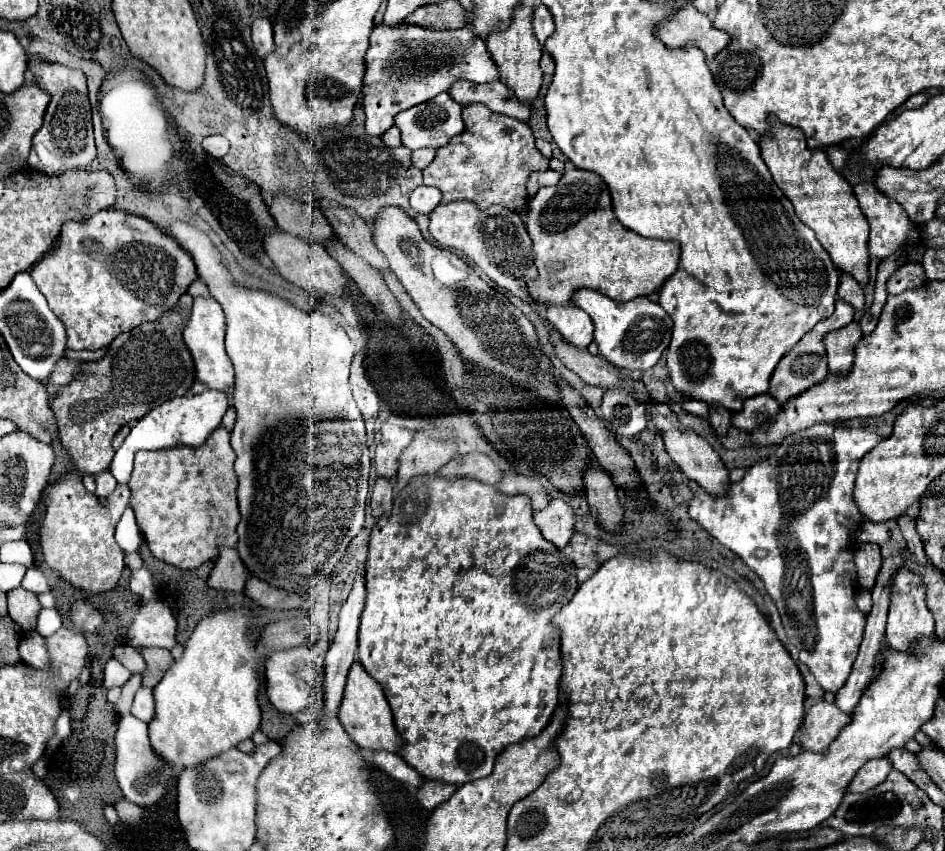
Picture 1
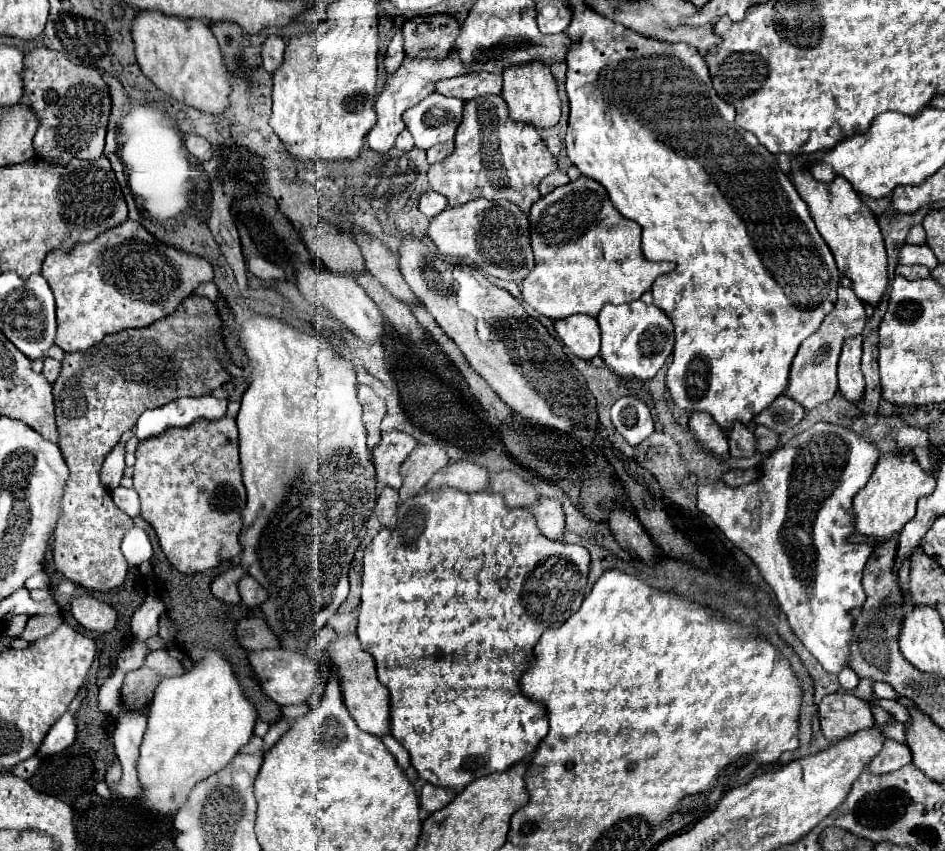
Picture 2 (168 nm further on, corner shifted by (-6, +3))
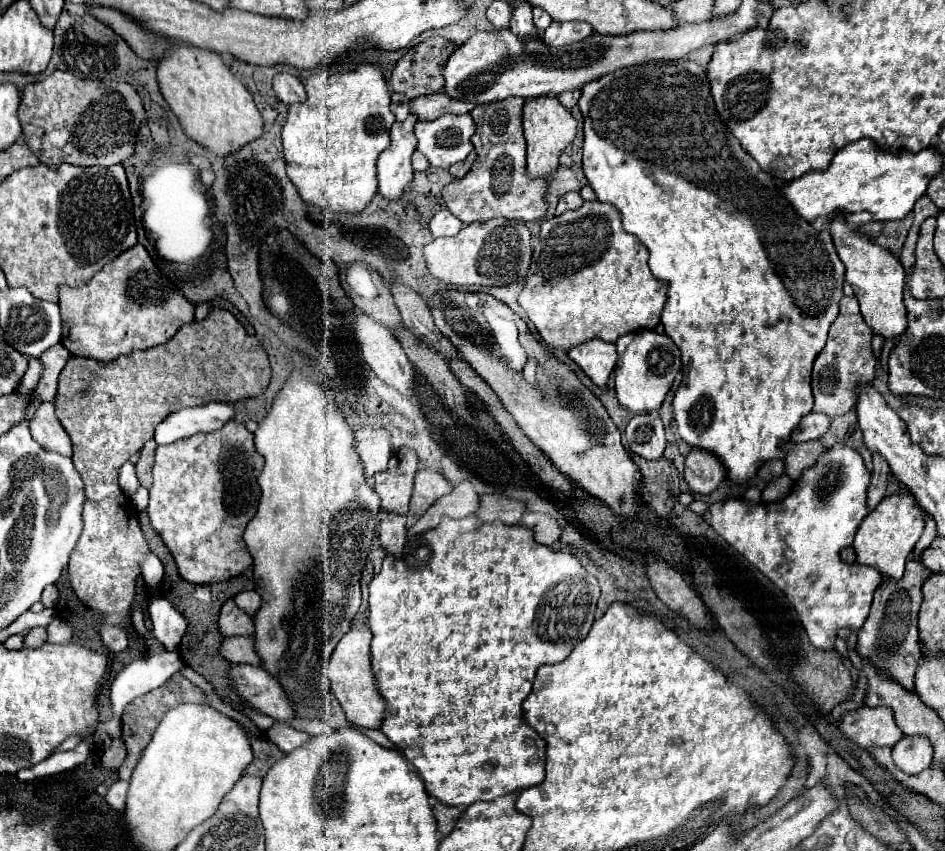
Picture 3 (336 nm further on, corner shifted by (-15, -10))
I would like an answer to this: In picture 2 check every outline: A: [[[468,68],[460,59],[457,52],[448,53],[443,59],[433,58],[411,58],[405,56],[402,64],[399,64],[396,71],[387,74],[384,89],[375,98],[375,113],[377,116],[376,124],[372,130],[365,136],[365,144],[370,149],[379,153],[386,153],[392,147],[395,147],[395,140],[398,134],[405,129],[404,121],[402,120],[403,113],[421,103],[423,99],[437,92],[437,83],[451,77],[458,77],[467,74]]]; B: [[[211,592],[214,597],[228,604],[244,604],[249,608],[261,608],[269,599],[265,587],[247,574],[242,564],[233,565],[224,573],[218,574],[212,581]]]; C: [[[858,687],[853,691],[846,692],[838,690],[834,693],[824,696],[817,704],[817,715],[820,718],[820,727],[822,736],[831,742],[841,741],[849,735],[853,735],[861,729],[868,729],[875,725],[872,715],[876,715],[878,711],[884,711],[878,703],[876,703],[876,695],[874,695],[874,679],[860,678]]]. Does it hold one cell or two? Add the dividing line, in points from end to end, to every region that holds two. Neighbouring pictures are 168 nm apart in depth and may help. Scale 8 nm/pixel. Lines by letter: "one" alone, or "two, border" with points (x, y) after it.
A: one
B: two, border (246, 573), (239, 580), (238, 584), (241, 603)
C: two, border (849, 693), (853, 693), (861, 698), (868, 705), (872, 714)

